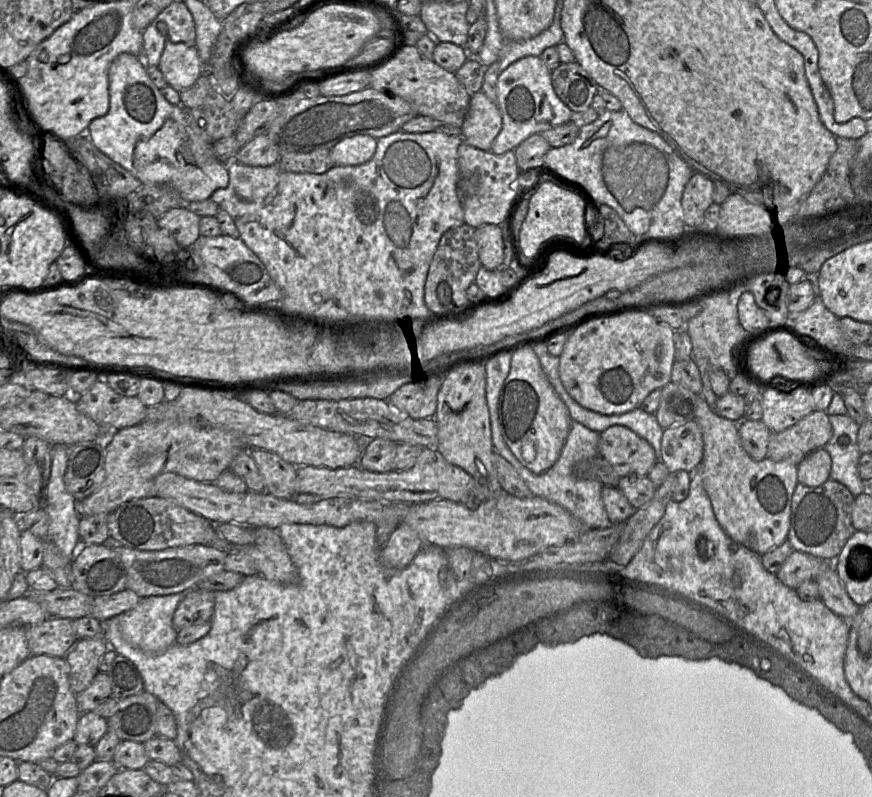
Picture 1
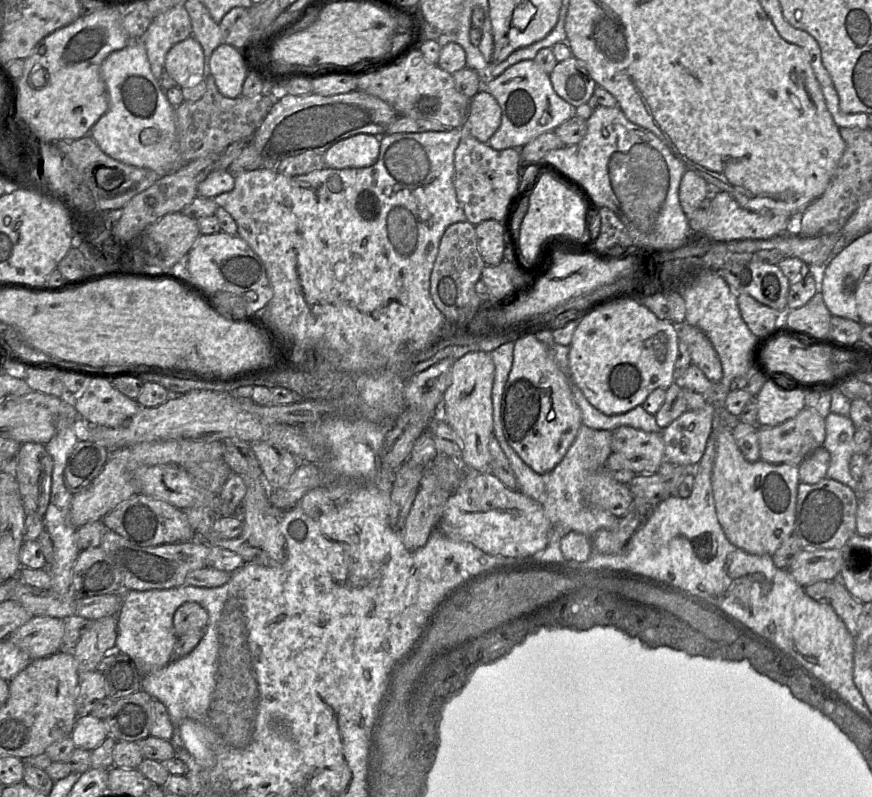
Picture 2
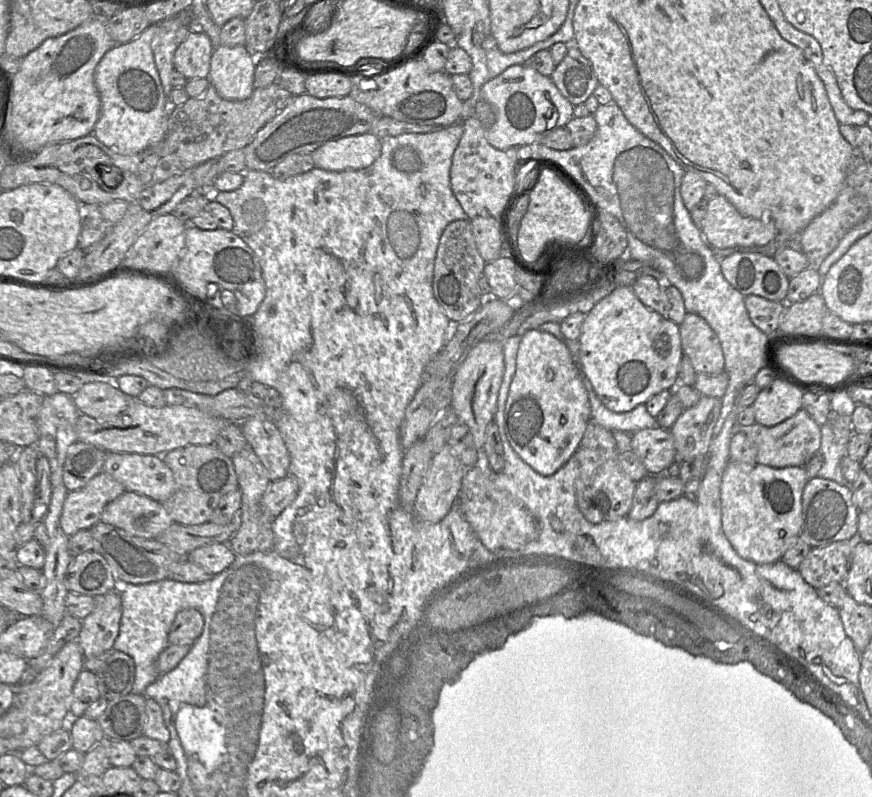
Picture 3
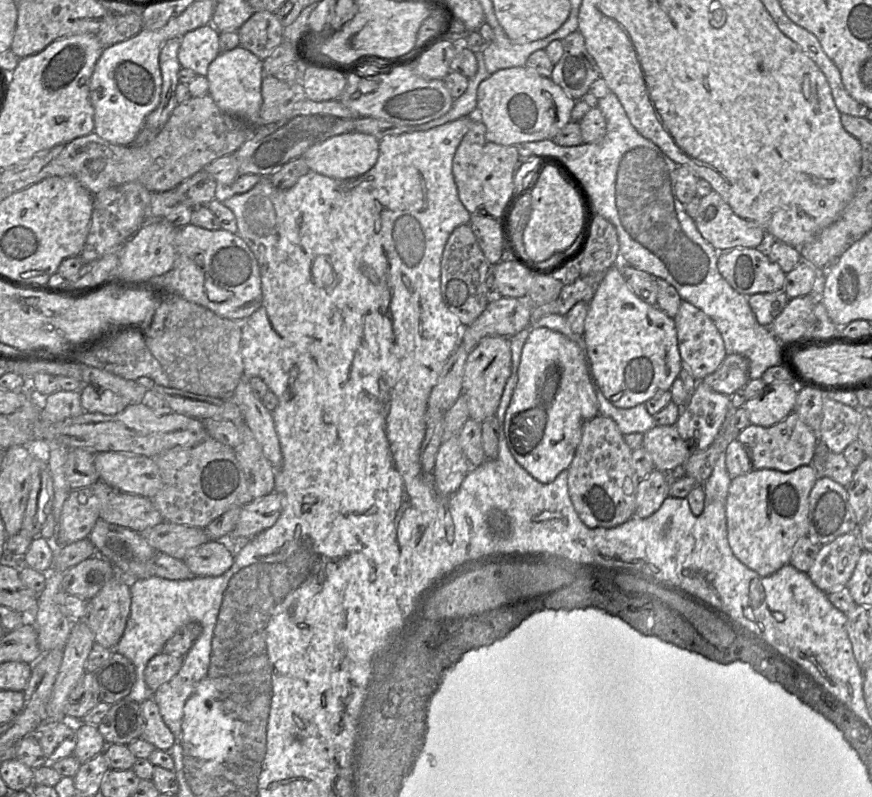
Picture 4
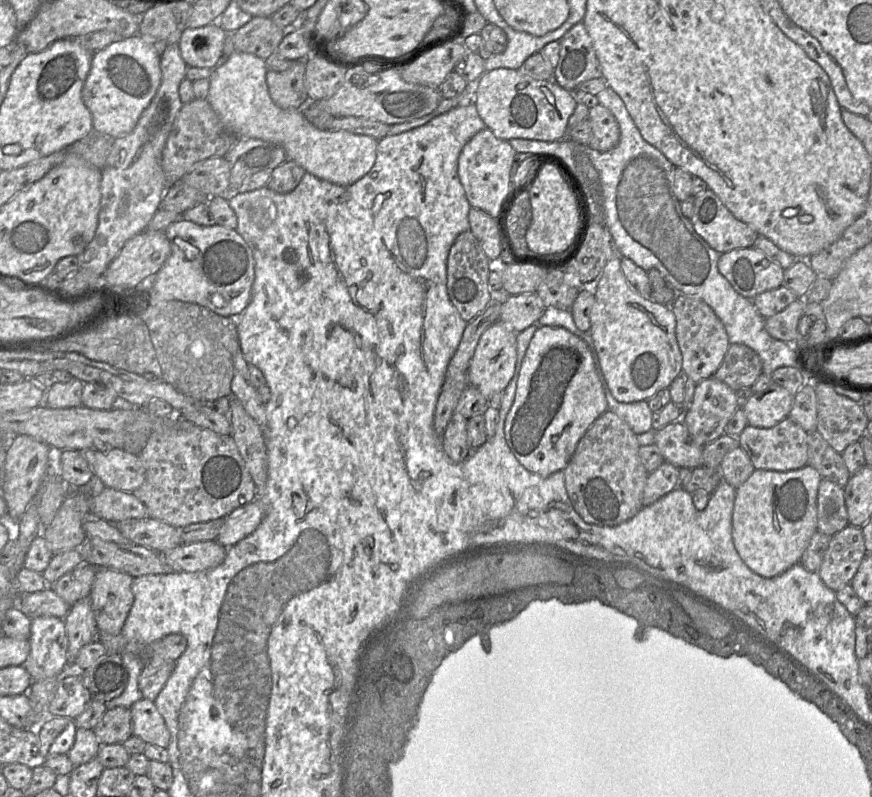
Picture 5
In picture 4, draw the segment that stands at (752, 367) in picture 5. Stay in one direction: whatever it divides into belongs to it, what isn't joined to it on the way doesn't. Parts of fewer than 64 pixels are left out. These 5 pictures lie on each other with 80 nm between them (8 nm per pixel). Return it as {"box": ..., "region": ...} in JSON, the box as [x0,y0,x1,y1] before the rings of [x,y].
{"box":[701,354,749,396],"region":[[[729,354],[721,365],[701,382],[715,392],[731,396],[736,390],[743,388],[749,380],[748,359],[739,354]]]}

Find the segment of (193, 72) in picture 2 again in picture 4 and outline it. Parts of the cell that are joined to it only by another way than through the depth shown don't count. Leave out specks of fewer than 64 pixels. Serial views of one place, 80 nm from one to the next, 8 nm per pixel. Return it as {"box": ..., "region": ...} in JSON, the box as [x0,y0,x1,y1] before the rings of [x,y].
{"box":[178,25,219,76],"region":[[[205,25],[186,33],[181,38],[178,61],[182,68],[206,76],[210,63],[219,55],[219,34],[213,25]]]}

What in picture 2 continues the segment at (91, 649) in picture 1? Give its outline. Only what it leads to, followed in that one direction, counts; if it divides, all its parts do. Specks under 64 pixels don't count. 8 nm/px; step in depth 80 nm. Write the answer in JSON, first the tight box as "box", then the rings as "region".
{"box":[71,615,117,675],"region":[[[117,615],[91,621],[89,629],[71,650],[79,675],[95,671],[106,651],[115,646],[116,638]]]}

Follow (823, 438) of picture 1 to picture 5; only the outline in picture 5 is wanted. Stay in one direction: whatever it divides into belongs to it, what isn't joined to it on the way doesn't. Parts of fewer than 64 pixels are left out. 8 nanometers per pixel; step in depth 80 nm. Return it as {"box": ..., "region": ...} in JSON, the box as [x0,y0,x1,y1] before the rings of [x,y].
{"box":[739,416,807,472],"region":[[[789,416],[770,428],[746,425],[739,435],[740,447],[746,452],[755,469],[787,472],[807,465],[806,432]]]}

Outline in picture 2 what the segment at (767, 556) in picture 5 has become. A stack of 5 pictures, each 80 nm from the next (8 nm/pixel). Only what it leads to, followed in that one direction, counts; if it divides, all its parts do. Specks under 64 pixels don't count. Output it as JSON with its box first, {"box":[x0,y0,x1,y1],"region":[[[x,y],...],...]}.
{"box":[711,427,799,555],"region":[[[717,427],[716,454],[711,485],[717,519],[727,539],[736,547],[756,555],[770,555],[793,534],[799,480],[798,465],[771,464],[762,460],[747,461],[737,447],[730,427]]]}

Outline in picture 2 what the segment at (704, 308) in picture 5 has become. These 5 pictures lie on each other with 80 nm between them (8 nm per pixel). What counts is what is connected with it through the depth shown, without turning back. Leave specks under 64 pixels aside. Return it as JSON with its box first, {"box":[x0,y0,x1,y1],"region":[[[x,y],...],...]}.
{"box":[678,322,723,385],"region":[[[683,322],[678,327],[678,337],[688,348],[691,363],[696,365],[714,385],[723,376],[722,366],[712,343],[699,328]]]}

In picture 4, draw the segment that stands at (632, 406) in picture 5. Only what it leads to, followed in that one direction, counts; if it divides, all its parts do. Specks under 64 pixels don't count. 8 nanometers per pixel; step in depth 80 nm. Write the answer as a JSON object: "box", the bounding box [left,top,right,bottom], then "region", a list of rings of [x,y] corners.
{"box":[592,378,655,435],"region":[[[593,378],[592,385],[598,400],[598,415],[613,419],[623,435],[645,433],[655,426],[653,416],[647,411],[645,403],[632,408],[617,408],[605,398]]]}

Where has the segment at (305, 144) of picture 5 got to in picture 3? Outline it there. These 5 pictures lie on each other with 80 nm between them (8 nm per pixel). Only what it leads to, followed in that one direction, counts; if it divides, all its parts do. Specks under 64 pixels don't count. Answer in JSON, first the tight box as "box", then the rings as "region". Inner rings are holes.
{"box":[208,45,381,171],"region":[[[245,45],[215,48],[210,60],[208,80],[217,94],[230,101],[248,99],[253,91],[257,59]],[[366,132],[329,141],[312,154],[316,168],[326,171],[359,170],[371,166],[381,154],[381,139]]]}

